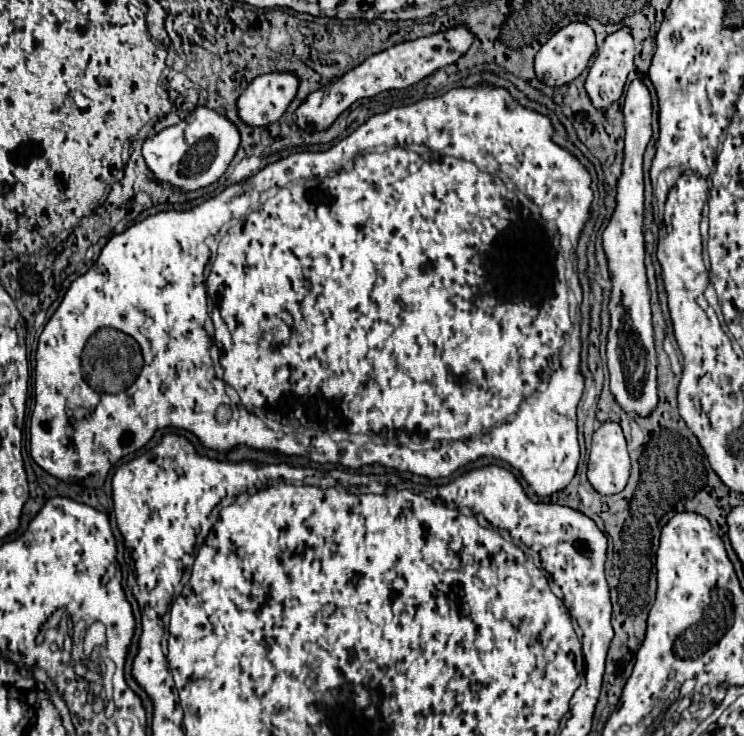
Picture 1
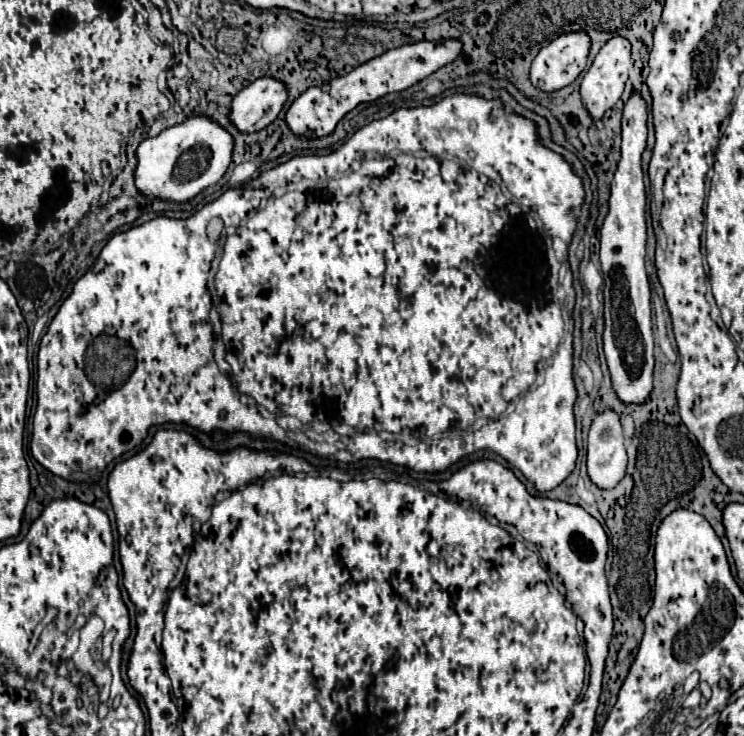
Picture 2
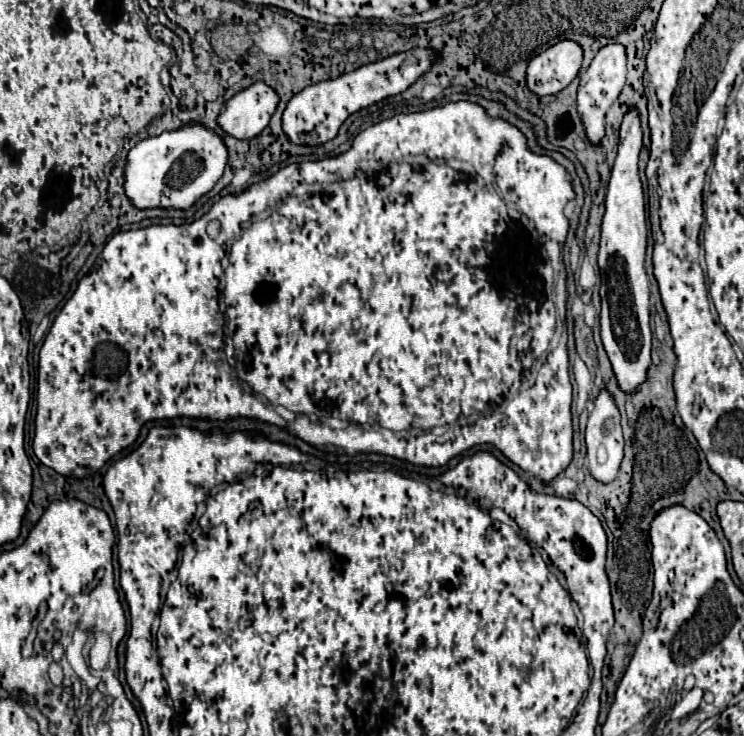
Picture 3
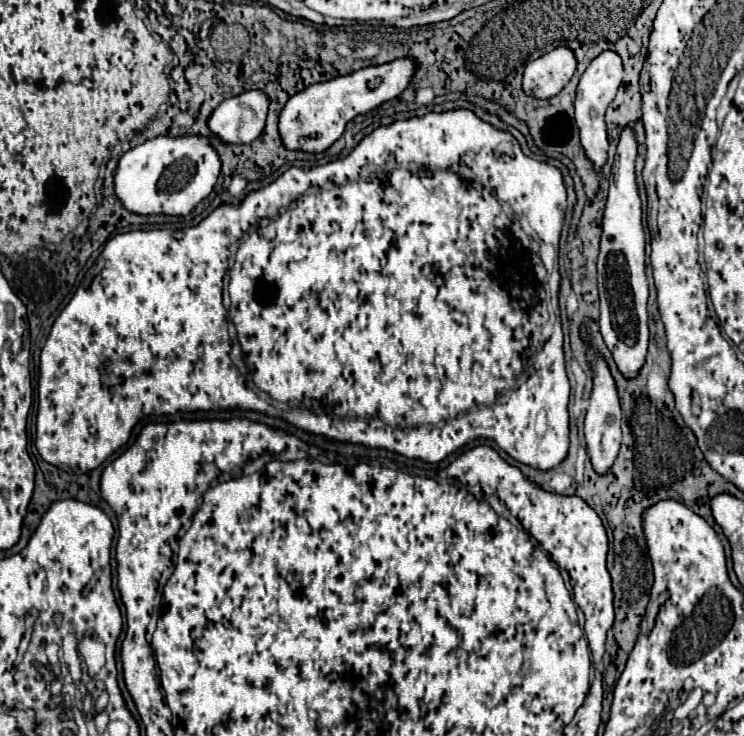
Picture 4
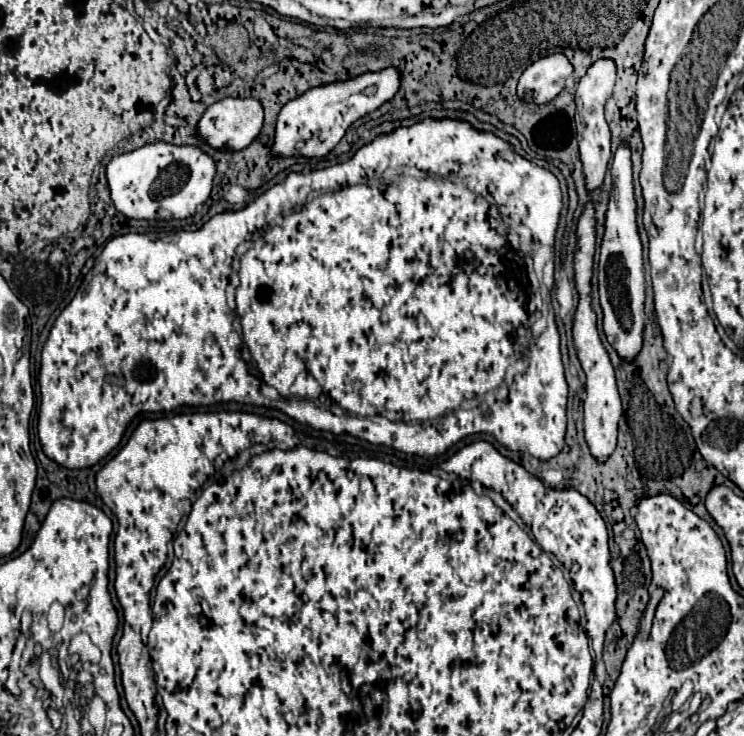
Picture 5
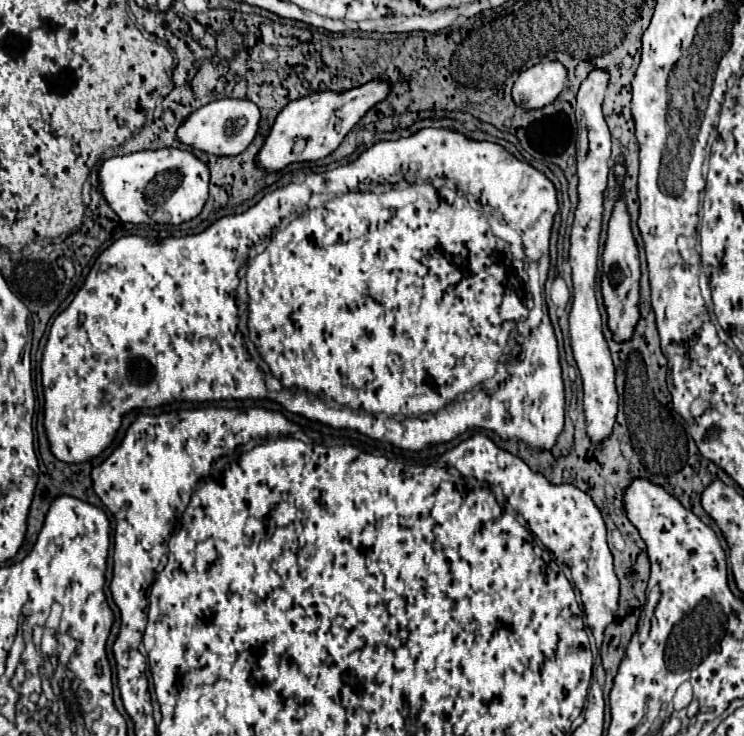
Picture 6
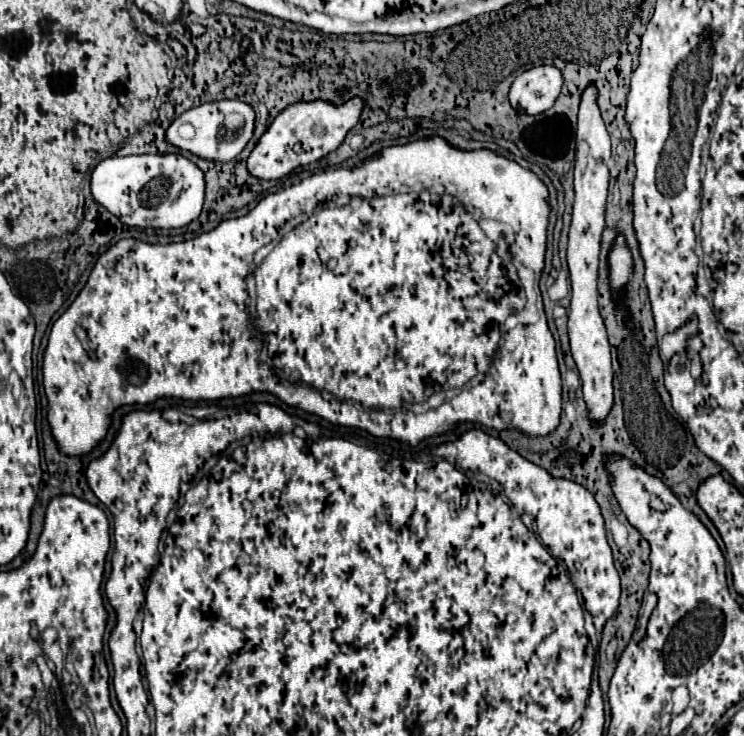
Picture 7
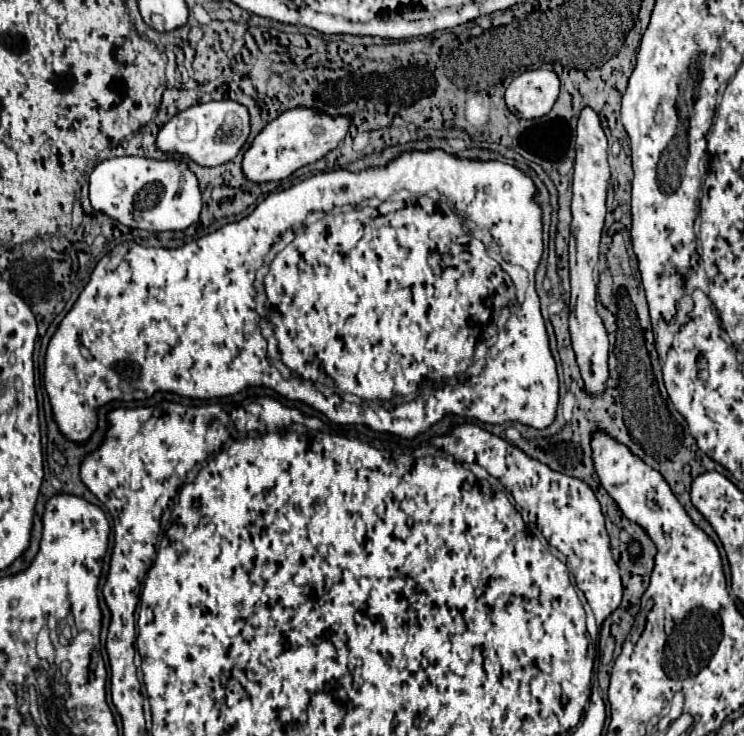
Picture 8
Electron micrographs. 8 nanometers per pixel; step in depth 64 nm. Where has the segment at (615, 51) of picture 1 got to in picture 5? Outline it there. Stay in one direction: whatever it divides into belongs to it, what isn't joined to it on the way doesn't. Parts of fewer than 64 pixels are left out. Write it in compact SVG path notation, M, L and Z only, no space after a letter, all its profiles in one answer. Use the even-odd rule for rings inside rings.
M598 60L588 68L584 78L578 82L576 90L576 128L578 128L578 146L580 146L580 162L586 180L586 190L598 190L604 184L604 174L608 170L608 160L612 158L610 152L610 130L604 118L604 102L610 98L616 80L616 66L612 60Z

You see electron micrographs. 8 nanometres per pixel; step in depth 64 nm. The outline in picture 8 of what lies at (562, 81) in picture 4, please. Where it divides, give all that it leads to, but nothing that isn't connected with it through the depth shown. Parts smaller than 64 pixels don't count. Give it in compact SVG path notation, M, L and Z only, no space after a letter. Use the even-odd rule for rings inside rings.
M532 70L512 80L512 84L506 88L504 100L508 110L518 118L542 118L556 102L558 88L560 82L554 72Z

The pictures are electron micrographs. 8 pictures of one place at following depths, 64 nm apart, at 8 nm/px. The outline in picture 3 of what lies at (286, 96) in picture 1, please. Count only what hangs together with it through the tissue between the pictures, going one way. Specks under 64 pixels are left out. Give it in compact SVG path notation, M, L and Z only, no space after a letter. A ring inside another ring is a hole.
M258 82L226 100L216 122L226 134L238 140L252 140L268 126L276 104L276 92Z

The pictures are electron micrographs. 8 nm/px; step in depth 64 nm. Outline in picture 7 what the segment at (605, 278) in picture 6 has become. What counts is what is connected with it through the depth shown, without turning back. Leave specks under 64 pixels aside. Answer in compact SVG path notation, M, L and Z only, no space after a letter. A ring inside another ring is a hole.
M624 236L616 238L614 248L608 256L608 264L610 264L610 288L612 292L618 292L620 288L624 288L624 284L632 274L632 254L624 242Z

